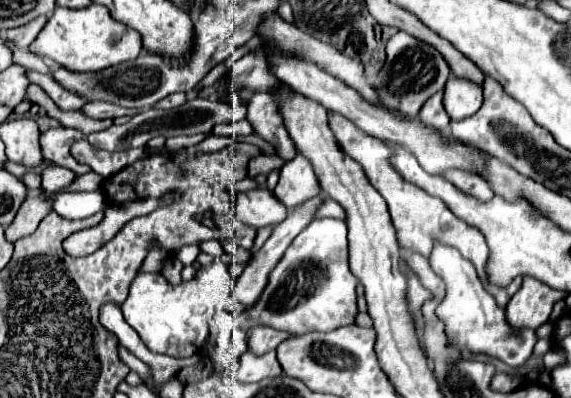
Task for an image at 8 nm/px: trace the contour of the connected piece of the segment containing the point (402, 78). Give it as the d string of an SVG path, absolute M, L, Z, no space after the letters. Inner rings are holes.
M402 30L388 40L386 56L386 64L382 66L382 72L376 82L376 90L382 98L382 104L416 118L422 104L436 92L444 90L444 84L450 76L448 62L444 62L444 56L434 46L428 46L428 42L420 42L418 38L412 38L412 34L404 34Z

